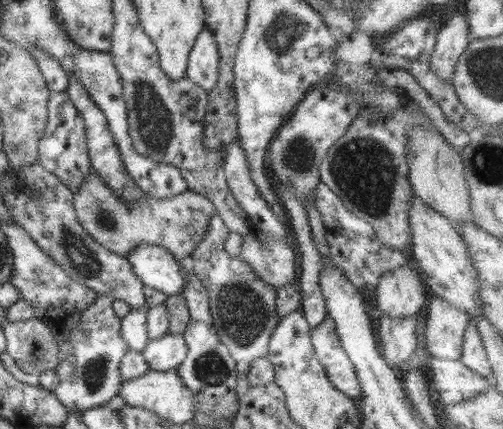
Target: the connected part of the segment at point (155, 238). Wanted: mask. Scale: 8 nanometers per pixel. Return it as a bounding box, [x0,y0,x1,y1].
[73,171,217,261]

